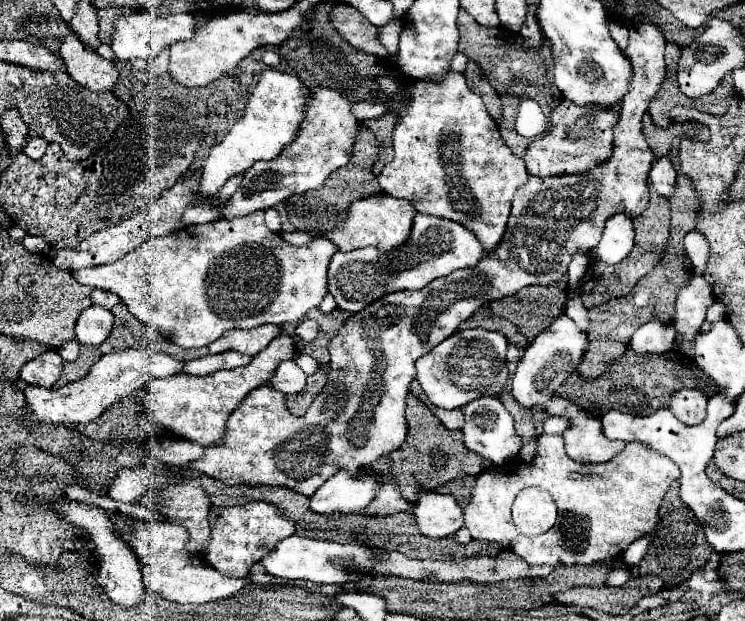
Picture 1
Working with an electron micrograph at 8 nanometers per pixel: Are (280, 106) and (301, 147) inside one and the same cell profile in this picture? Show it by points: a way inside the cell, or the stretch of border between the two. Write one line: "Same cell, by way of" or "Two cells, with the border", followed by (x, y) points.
Two cells, with the border (244, 174), (257, 161), (274, 160), (288, 144), (294, 142), (298, 137), (300, 124), (305, 118), (308, 102), (311, 98), (311, 91)

